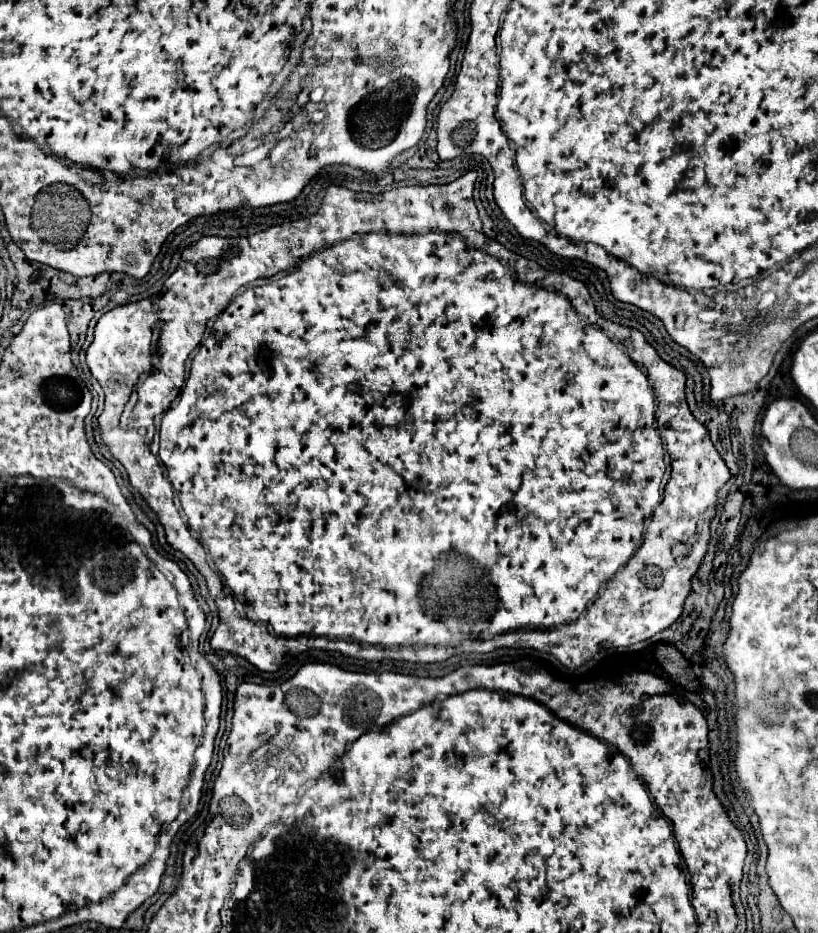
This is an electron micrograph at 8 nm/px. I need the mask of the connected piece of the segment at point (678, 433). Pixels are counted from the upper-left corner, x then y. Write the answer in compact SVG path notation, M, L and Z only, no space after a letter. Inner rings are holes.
M470 170L450 184L402 186L384 194L352 192L344 186L328 186L320 210L308 220L284 222L278 226L270 226L264 232L240 238L202 236L198 242L190 244L182 252L178 270L166 280L166 292L156 300L158 315L154 300L144 299L118 306L98 320L94 328L94 342L86 352L86 364L106 394L104 412L98 418L102 440L108 444L112 456L118 458L120 464L126 468L130 484L156 512L160 524L166 530L168 544L174 550L186 554L198 568L198 572L206 578L208 590L216 600L220 614L220 624L210 640L210 646L214 650L234 650L236 610L242 605L246 608L246 616L252 622L270 624L270 628L278 636L335 638L324 640L322 646L318 640L316 649L326 648L327 651L340 652L367 662L380 662L389 658L410 662L442 662L460 653L483 654L506 646L550 652L564 666L574 670L590 662L602 642L610 642L616 648L632 646L670 628L680 618L684 600L688 598L692 588L692 578L708 552L710 522L716 516L718 492L730 478L730 470L714 448L708 430L688 410L684 392L686 374L666 364L638 330L604 320L596 312L588 288L582 282L560 272L548 272L546 268L522 256L520 260L518 256L514 256L514 262L508 264L510 268L514 268L520 280L528 282L526 284L520 282L508 266L500 264L500 260L492 258L482 250L476 250L484 248L488 238L482 232L478 208L472 198L474 180L476 172ZM449 233L460 234L474 248L470 248L462 238L450 236ZM278 272L288 274L274 282L248 288L234 298L234 294L244 284L250 284L258 278L270 278ZM566 298L574 304L576 312L580 316L586 316L590 323L574 312L572 304ZM190 353L197 354L190 358ZM186 361L192 361L189 370L186 369ZM666 450L672 460L672 474L662 491ZM520 510L532 510L532 520L528 520L528 524L522 524L522 520L518 520L518 516L514 514ZM454 552L466 554L478 564L466 564L468 560L462 556L452 558ZM592 600L596 602L590 606L590 618L580 616ZM572 620L574 624L554 630L526 630L560 626Z

